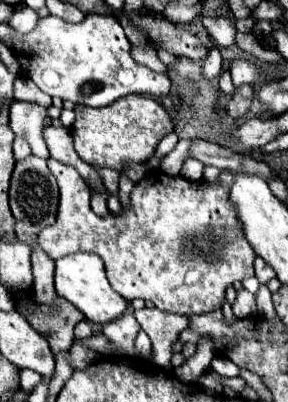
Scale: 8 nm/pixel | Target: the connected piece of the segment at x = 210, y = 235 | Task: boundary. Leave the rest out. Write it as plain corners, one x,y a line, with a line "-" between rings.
48,158
48,168
56,176
60,188
60,208
56,224
38,234
38,244
50,258
68,256
74,252
94,252
104,260
106,276
112,288
126,300
150,300
156,308
174,314
202,314
222,306
226,286
254,276
254,250
244,238
242,222
230,202
230,186
234,176
222,170
214,182
190,182
182,176
168,176
162,170
148,172
146,178
134,184
130,192
130,206
122,216
96,216
88,200
88,184
76,174
74,166

